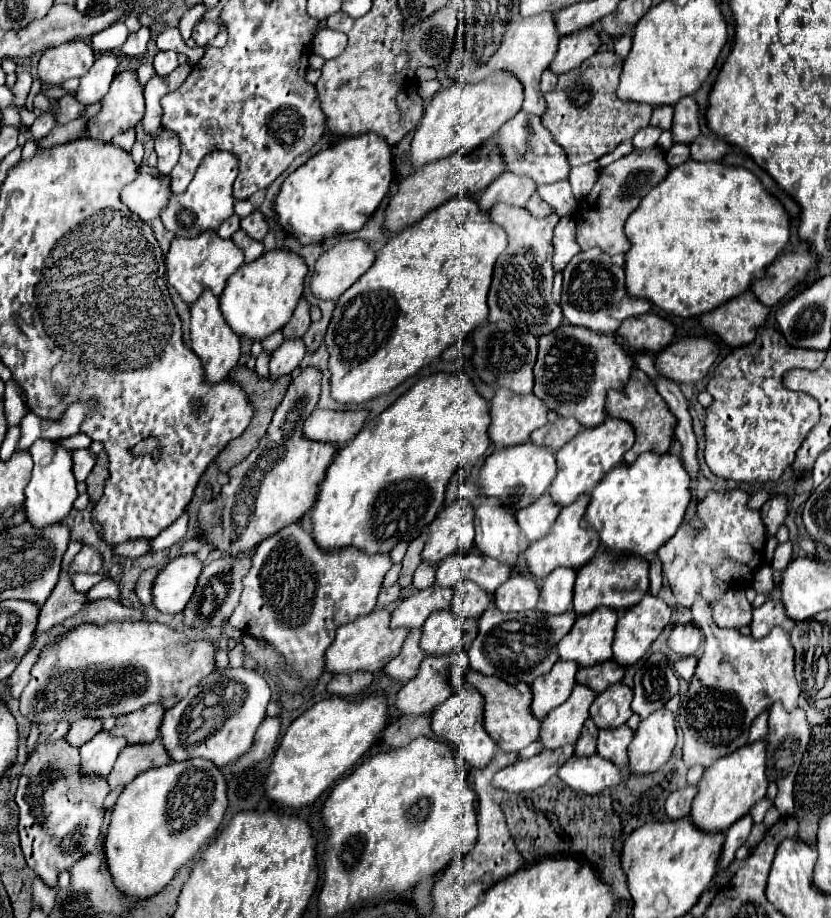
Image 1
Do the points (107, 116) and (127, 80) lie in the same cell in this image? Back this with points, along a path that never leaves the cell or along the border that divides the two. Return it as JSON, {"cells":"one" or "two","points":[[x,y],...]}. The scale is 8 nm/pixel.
{"cells":"one","points":[[118,98]]}

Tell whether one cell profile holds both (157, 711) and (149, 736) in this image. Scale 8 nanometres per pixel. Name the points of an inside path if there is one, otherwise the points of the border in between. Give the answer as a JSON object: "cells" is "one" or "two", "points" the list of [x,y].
{"cells":"one","points":[[151,724]]}

